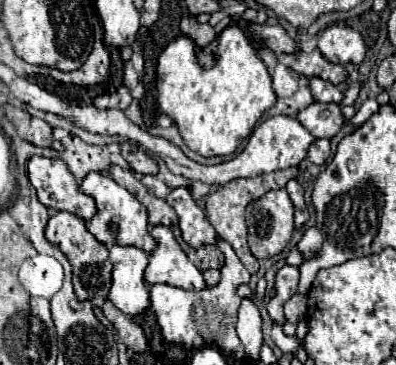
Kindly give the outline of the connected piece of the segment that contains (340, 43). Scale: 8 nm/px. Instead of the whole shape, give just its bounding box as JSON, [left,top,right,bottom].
[318,25,366,63]

